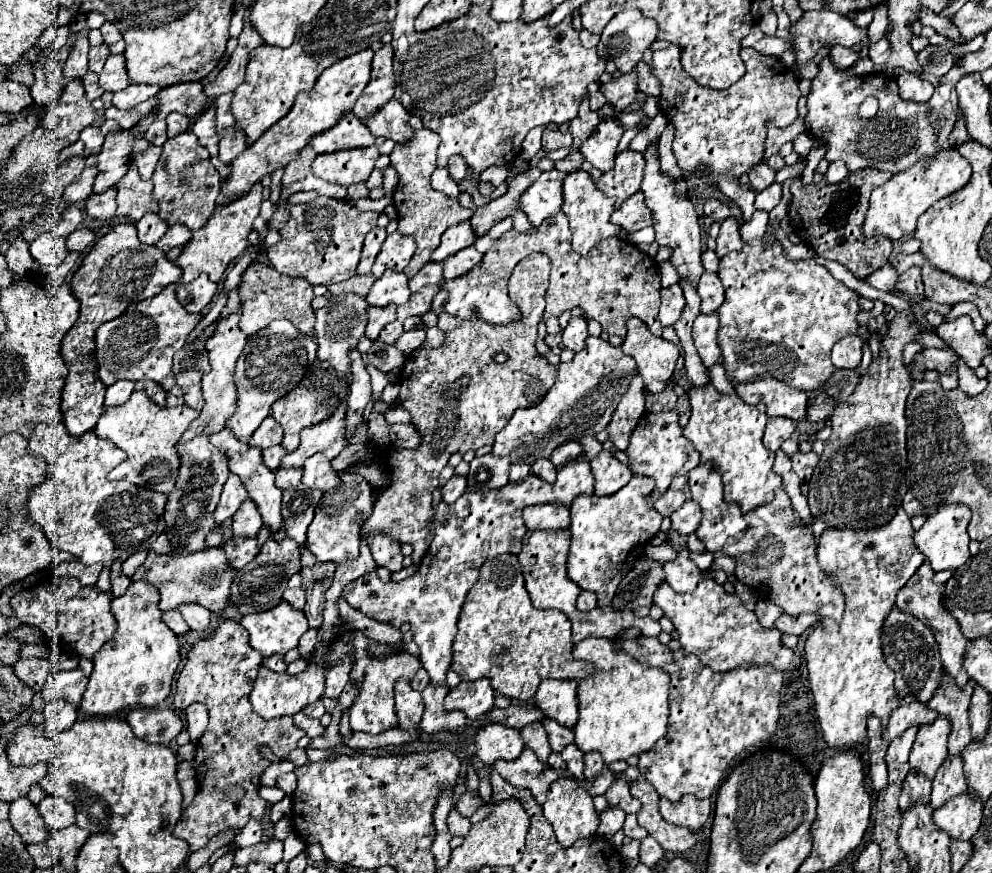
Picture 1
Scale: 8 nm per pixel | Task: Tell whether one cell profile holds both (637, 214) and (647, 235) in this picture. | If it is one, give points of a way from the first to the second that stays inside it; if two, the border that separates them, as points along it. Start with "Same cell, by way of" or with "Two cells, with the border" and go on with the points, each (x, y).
Two cells, with the border (628, 233), (636, 232), (653, 225)

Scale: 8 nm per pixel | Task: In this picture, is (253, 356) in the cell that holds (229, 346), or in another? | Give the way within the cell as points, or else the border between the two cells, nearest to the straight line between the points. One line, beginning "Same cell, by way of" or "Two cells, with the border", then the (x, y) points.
Two cells, with the border (225, 428), (225, 424), (237, 409), (237, 391), (233, 374), (235, 373), (238, 357), (243, 353), (244, 345), (247, 345), (247, 338)

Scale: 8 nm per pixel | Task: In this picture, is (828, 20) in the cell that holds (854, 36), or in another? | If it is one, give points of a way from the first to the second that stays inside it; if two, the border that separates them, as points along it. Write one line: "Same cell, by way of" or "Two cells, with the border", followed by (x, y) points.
Same cell, by way of (841, 26)

